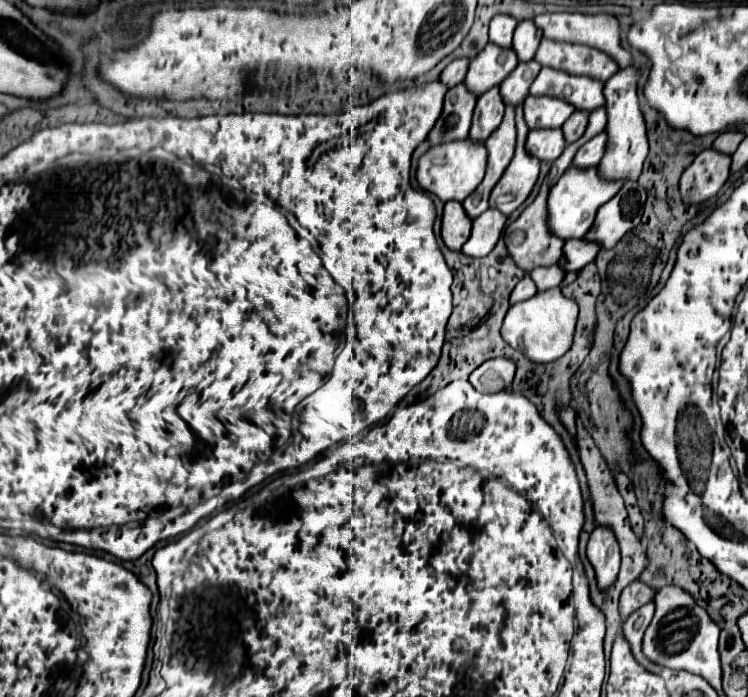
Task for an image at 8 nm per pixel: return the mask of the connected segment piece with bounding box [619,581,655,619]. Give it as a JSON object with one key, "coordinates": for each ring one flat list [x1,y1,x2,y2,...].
{"coordinates":[[635,581,633,585,627,585,621,593,621,603,619,603,621,619,625,619,627,613,631,613,633,609,649,603,653,597,655,597,655,591,641,581]]}

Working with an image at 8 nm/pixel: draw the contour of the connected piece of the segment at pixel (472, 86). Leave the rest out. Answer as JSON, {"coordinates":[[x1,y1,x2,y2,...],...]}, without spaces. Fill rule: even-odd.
{"coordinates":[[489,43,475,59,471,59,463,83,473,95,479,97,489,89,499,87,517,67,517,63,517,55,511,49,501,49]]}

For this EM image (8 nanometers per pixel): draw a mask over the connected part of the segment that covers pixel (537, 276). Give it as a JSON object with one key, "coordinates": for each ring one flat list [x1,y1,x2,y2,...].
{"coordinates":[[551,265,551,267,541,267,535,269,531,273,533,283,537,285,537,291,545,291,545,289,555,289,561,285,565,273,559,269,559,265]]}

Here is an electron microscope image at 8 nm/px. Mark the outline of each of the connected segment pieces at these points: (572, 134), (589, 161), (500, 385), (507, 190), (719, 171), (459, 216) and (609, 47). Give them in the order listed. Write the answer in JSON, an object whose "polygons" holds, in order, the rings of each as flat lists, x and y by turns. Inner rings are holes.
{"polygons":[[[575,111,575,113,565,121,565,125,561,127,561,131,563,131,563,135,565,135,565,143,567,143,567,145,573,143,573,141,577,141,577,139,583,135,583,131,585,131,585,127,587,127,587,117,589,117,589,113,585,113,585,111]],[[599,133,599,135,593,137,591,141,587,141,587,143,577,151,577,155,575,155,575,159,573,159,573,167,577,167,577,169,595,167,597,161,601,161,601,157,603,157,605,143,607,143,605,133]],[[497,357,479,365,469,375,469,383,479,393,499,393,513,381,513,375,515,375,515,363,511,359]],[[517,107,517,149,515,149,515,157,509,163,509,167,505,169,503,177,499,179,499,183,495,185,495,189,491,191,489,197,489,205,499,209,505,215,511,215,531,193,537,177,539,177,539,159,531,157,525,151,525,137,527,137,529,129,523,121,523,111,521,107],[499,195,513,195,513,201,505,203,505,205,497,205,495,199]],[[705,149,697,159,683,171,679,181,679,193,685,205,703,203,719,193,729,177,731,157]],[[447,201,441,227,443,243,453,251,461,251,463,243,469,239,469,233,471,233,471,219,463,211,463,205,457,201]],[[545,13,533,19,535,27,543,31,543,39,559,41,559,43,577,43,593,47,617,61,619,69,629,65,631,55,619,45,619,21,613,15,585,15,585,13]]]}

